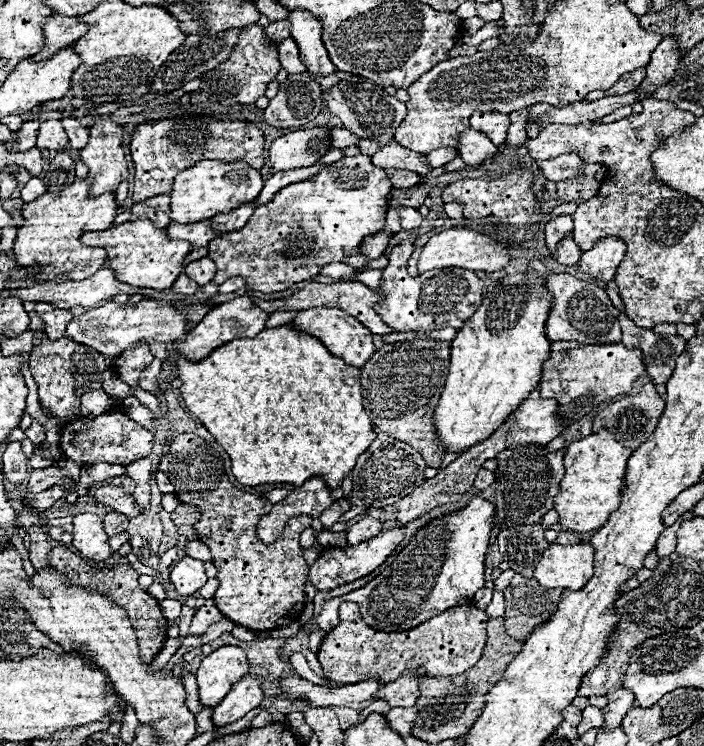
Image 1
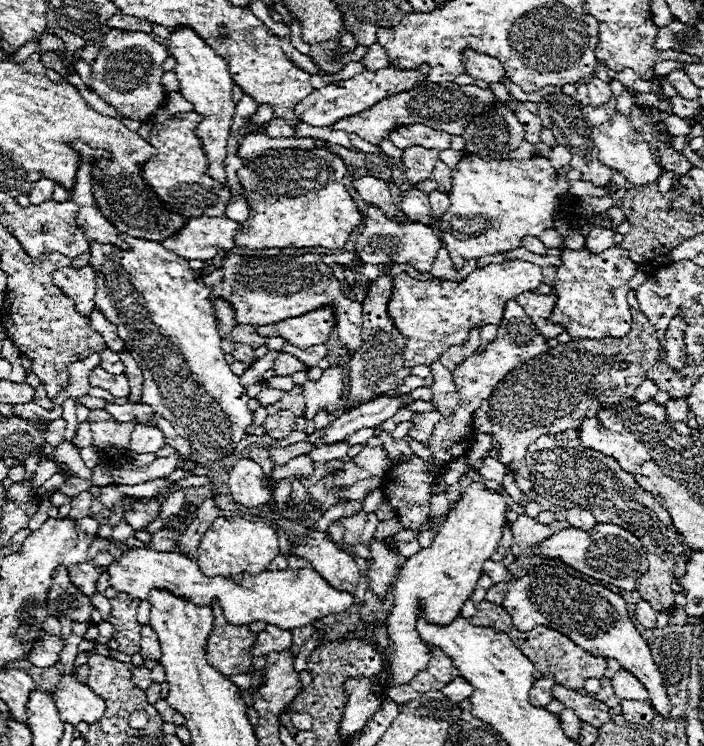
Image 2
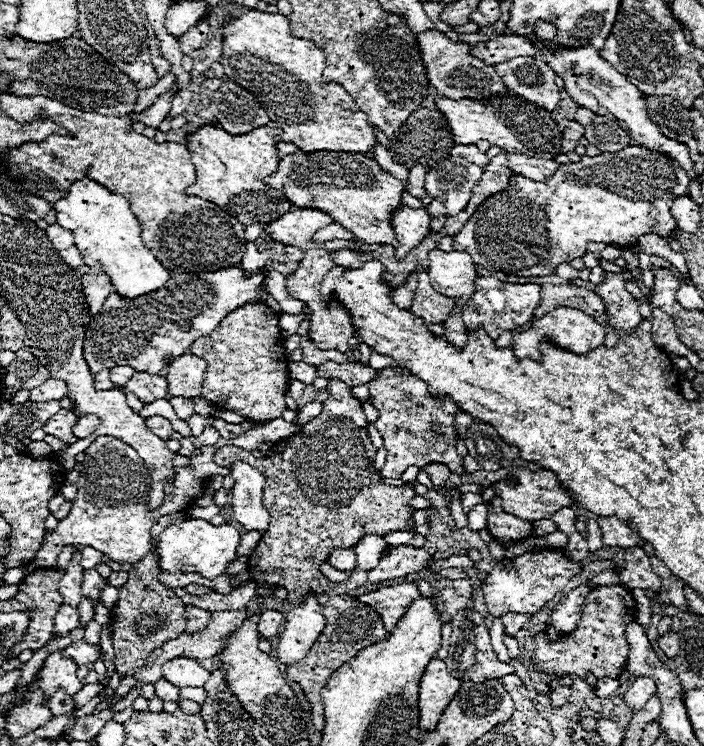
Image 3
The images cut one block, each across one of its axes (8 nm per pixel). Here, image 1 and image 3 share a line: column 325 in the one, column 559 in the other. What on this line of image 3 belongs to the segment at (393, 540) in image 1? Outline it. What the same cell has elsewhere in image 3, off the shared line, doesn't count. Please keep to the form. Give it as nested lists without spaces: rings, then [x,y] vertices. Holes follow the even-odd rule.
[[[540,550],[534,554],[524,554],[520,558],[514,558],[514,568],[508,572],[502,562],[498,562],[488,578],[482,582],[484,600],[488,606],[488,612],[494,618],[502,618],[508,612],[538,612],[546,606],[562,588],[570,582],[572,576],[580,572],[578,562],[570,562],[566,556],[562,556],[558,550]]]

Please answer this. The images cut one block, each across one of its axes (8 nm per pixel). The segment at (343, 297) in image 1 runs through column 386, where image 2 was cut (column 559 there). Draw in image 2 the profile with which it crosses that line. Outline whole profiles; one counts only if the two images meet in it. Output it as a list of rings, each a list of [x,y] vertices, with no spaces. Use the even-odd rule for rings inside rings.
[[[526,292],[526,294],[518,294],[516,302],[526,310],[526,314],[532,318],[532,322],[536,324],[538,332],[546,338],[556,338],[558,334],[562,334],[562,326],[552,324],[550,322],[550,314],[552,308],[556,304],[556,296],[554,294],[534,294],[534,292]]]

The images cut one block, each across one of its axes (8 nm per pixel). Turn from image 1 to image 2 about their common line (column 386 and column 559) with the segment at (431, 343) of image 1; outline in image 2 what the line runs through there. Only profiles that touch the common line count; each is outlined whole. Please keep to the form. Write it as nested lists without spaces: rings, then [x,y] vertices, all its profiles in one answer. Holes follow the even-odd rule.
[[[634,290],[628,292],[627,301],[632,308],[632,330],[624,338],[612,338],[612,336],[600,338],[600,340],[574,338],[566,344],[558,344],[556,348],[550,348],[546,354],[530,358],[530,362],[516,366],[512,372],[506,374],[506,378],[502,378],[502,382],[498,382],[498,386],[494,388],[494,394],[488,398],[490,402],[488,418],[492,422],[492,436],[494,436],[492,446],[494,448],[498,446],[500,452],[492,448],[488,450],[490,456],[498,458],[502,464],[510,464],[514,460],[520,462],[526,456],[528,446],[536,442],[538,436],[556,436],[560,432],[578,428],[580,422],[584,420],[590,400],[596,398],[598,394],[606,394],[606,406],[616,406],[624,402],[626,398],[634,396],[636,388],[646,380],[646,370],[650,370],[650,366],[658,360],[660,342],[656,336],[656,328],[640,312]]]

